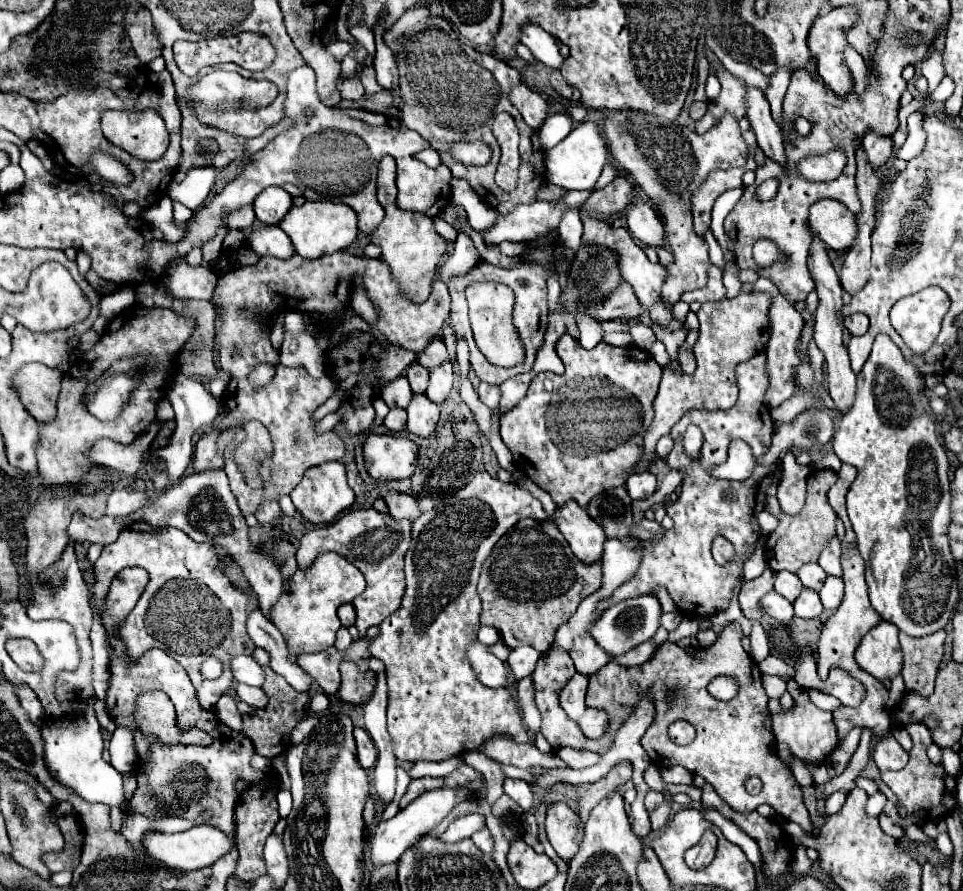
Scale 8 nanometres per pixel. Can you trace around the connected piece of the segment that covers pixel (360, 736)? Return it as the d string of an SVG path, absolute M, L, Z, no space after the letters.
M354 728L354 738L356 738L356 744L358 744L358 760L360 760L360 764L364 768L374 766L378 752L376 752L376 746L374 746L370 734L366 734L366 730L362 730L362 728Z

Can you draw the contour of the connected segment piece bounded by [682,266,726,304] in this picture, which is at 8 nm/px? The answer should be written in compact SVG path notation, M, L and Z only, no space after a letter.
M710 266L710 272L708 272L708 282L704 288L698 288L698 290L690 290L686 294L682 294L682 300L692 304L692 302L714 302L721 301L726 298L726 288L722 284L722 270L720 268L714 268Z

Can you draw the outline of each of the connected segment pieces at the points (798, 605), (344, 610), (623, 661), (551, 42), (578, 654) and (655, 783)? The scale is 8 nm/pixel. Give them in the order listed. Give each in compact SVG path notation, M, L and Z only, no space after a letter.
M804 588L800 592L800 596L796 598L796 602L794 602L794 610L796 610L796 616L800 616L800 618L816 618L816 616L820 616L822 610L824 610L820 594L810 590L810 588Z
M345 604L338 609L338 617L340 618L342 626L348 628L355 624L356 613L353 605Z
M644 642L644 644L638 644L634 650L628 650L626 654L622 654L622 658L614 658L614 662L620 666L628 666L628 668L642 666L654 650L656 650L656 646L652 642Z
M526 22L520 30L520 40L522 40L524 46L530 48L530 52L534 54L536 60L544 62L550 68L560 68L562 66L564 58L560 56L556 40L546 30L542 30L538 24Z
M588 632L582 634L582 638L574 640L570 656L576 664L576 670L582 674L594 674L604 664L610 662L610 656L606 654L606 650L602 650L598 646L598 642L594 642L592 634L588 634Z
M650 766L646 772L644 772L644 780L646 780L646 784L652 788L652 790L658 790L658 792L662 792L666 799L672 799L672 795L668 794L662 786L664 786L664 782L662 782L662 778L660 778L660 770L656 768L656 766Z

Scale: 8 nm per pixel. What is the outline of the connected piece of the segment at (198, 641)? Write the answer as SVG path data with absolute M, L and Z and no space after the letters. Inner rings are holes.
M126 528L122 530L122 534L118 536L118 540L114 544L104 546L100 558L94 564L96 570L96 582L92 588L92 606L96 608L98 616L104 614L104 606L106 606L106 596L110 590L110 582L112 578L127 567L141 567L150 574L150 582L144 590L144 594L140 596L136 608L132 610L132 614L126 616L126 620L122 620L116 628L114 636L108 636L108 652L110 658L114 656L114 648L112 648L112 638L118 638L124 648L126 648L126 658L130 658L132 662L140 658L140 654L144 654L146 650L152 648L168 648L164 642L160 640L170 640L170 648L182 648L182 656L188 656L188 676L196 688L198 694L198 702L202 708L212 710L218 702L218 698L228 692L232 688L234 676L230 670L230 660L238 654L252 654L254 652L254 642L248 638L246 634L246 616L250 614L250 610L254 610L254 594L242 594L238 592L230 580L224 576L224 572L218 568L218 554L216 548L212 544L198 544L194 542L190 536L186 536L182 530L178 528ZM214 656L222 662L222 676L216 680L204 680L200 676L200 664L208 658Z

